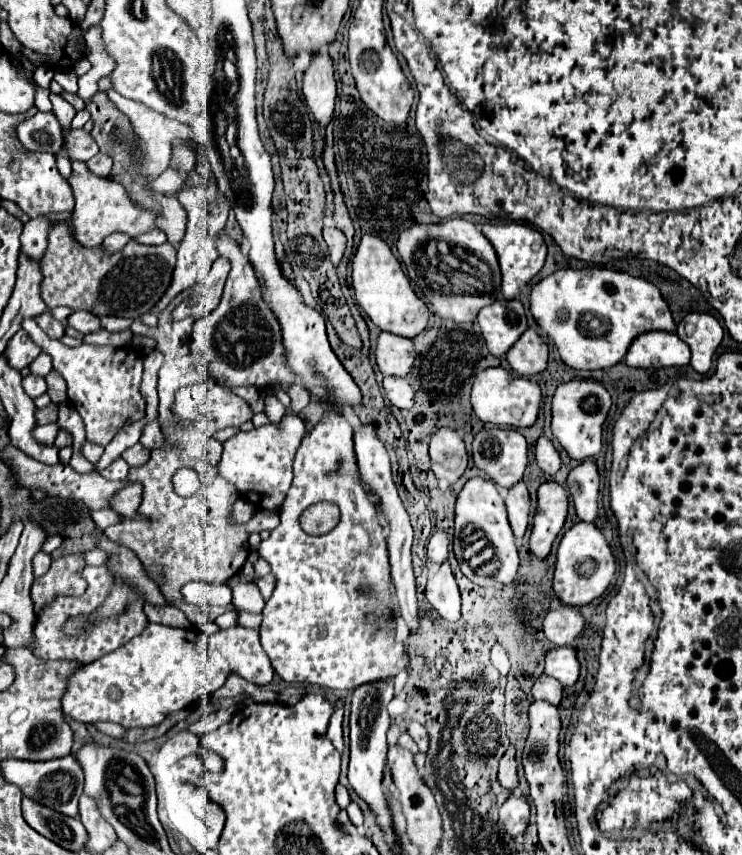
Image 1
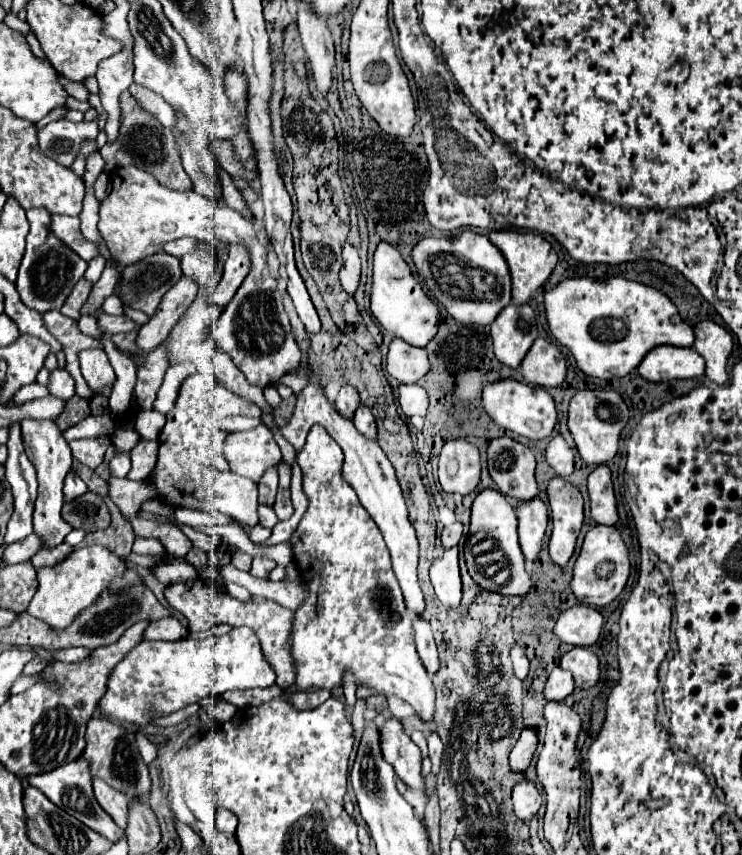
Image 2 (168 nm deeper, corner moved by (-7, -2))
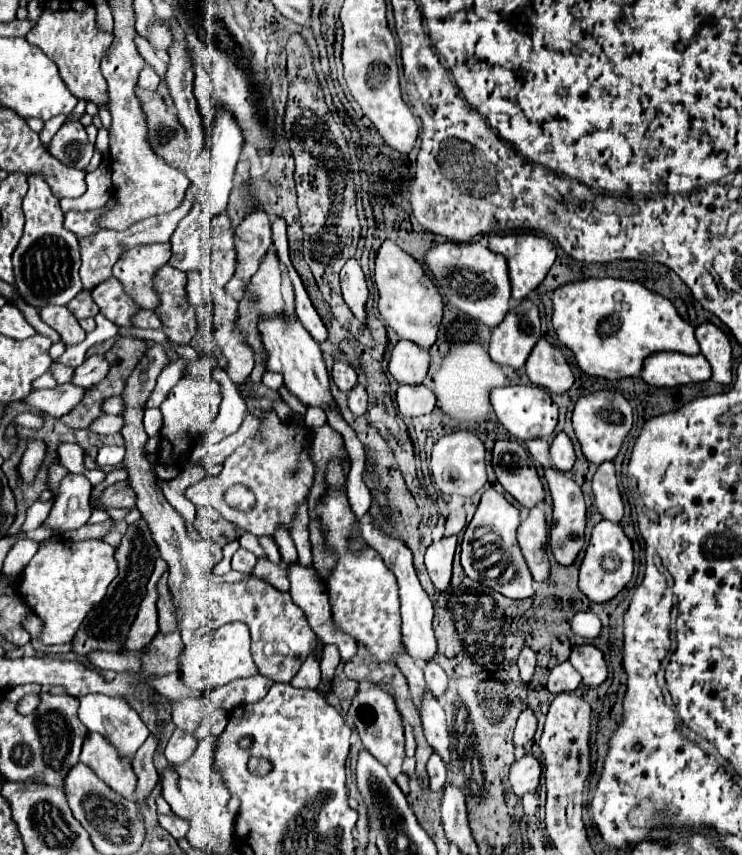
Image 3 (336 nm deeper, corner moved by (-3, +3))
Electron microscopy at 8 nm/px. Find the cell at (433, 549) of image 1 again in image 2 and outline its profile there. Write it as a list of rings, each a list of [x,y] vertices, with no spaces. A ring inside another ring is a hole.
[[[459,521],[453,523],[453,525],[449,525],[449,527],[445,527],[445,529],[443,529],[443,535],[441,535],[443,547],[445,547],[445,549],[455,547],[455,545],[459,543],[459,539],[461,539],[461,533],[463,533],[463,525],[461,525]]]

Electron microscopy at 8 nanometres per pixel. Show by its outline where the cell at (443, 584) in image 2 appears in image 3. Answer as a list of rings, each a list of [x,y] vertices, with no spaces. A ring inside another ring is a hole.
[[[449,536],[431,544],[425,552],[425,566],[429,578],[439,592],[445,592],[451,584],[451,564],[455,546],[457,546],[457,536]]]

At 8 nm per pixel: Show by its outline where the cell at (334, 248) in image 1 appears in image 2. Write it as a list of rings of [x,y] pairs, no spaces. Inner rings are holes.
[[[347,243],[347,247],[343,247],[343,267],[341,267],[341,287],[343,291],[347,291],[351,297],[357,293],[359,287],[359,277],[361,277],[361,261],[357,255],[357,249]]]

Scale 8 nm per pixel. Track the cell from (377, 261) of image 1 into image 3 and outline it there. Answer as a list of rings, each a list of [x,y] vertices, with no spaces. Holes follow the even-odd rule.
[[[383,242],[375,258],[375,284],[379,292],[379,314],[399,334],[399,338],[415,342],[421,348],[431,348],[437,340],[439,322],[443,316],[443,298],[433,280],[423,272],[423,266],[403,252],[393,242]]]

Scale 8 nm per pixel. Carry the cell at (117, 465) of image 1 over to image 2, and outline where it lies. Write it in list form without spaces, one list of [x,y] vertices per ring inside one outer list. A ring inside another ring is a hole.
[[[119,453],[109,461],[109,471],[113,477],[125,477],[131,469],[131,459],[127,453]]]

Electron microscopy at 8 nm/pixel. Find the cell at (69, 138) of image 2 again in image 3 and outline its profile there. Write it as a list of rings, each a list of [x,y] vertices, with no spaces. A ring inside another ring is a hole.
[[[67,120],[47,144],[49,154],[53,154],[59,162],[85,170],[93,156],[95,146],[89,144],[87,132],[79,120]]]

